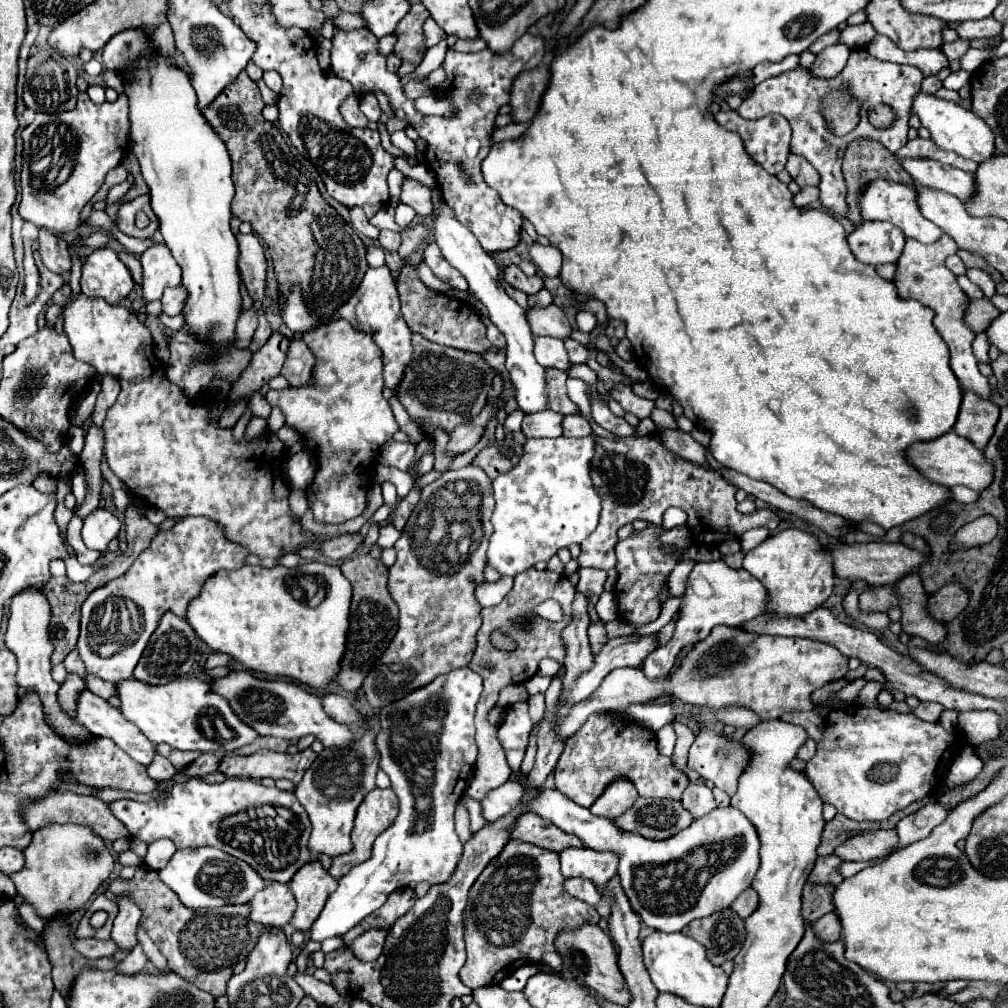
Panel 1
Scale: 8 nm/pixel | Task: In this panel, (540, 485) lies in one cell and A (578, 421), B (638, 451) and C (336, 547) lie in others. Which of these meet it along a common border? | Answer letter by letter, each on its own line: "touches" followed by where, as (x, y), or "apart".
A: touches (577, 437)
B: touches (595, 489)
C: apart

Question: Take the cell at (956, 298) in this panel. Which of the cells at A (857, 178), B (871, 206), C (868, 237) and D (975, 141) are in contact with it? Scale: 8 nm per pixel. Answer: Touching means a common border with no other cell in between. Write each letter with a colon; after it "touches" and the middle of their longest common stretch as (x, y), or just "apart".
A: apart
B: touches (924, 243)
C: touches (902, 250)
D: apart

